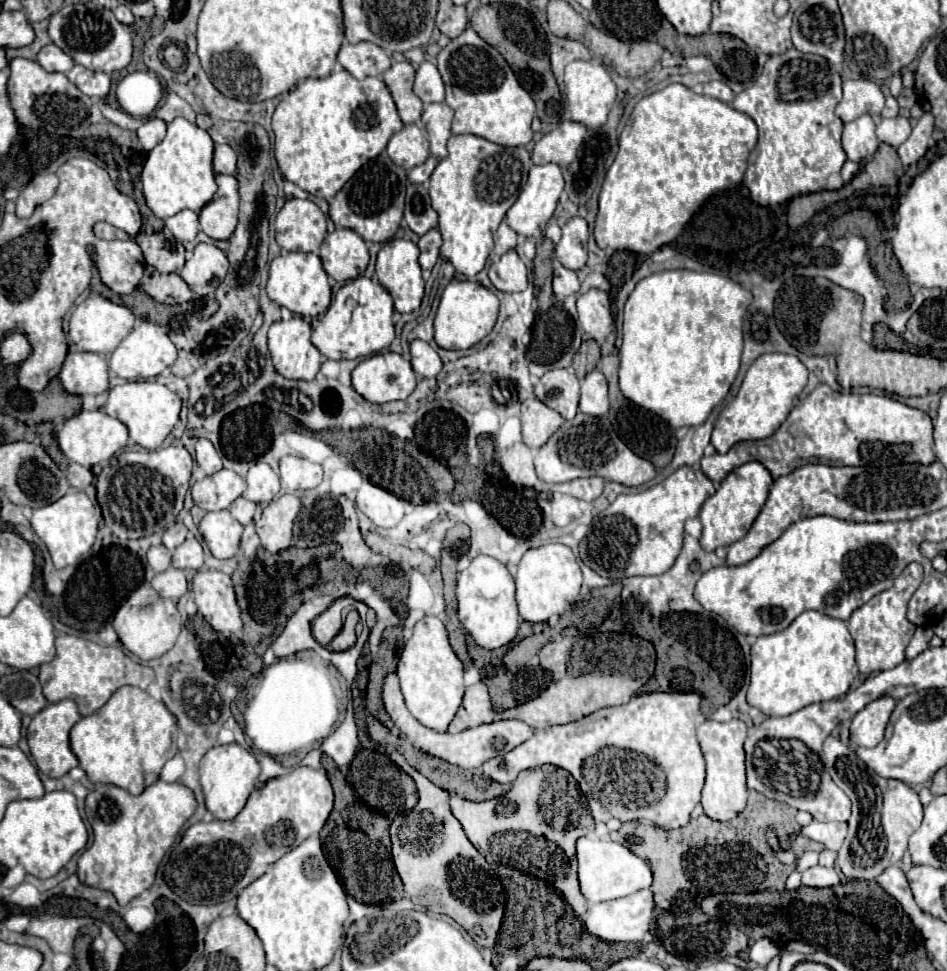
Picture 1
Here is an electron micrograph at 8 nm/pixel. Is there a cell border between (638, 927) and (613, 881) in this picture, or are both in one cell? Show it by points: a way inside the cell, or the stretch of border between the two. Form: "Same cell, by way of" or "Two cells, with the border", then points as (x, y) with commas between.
Two cells, with the border (588, 910), (592, 906), (598, 906), (600, 902), (623, 898), (643, 889), (650, 889)

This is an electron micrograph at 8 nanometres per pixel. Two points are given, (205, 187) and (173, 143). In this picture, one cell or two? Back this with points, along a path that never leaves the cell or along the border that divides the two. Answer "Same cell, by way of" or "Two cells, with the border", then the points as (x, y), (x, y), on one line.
Same cell, by way of (193, 173), (176, 143)

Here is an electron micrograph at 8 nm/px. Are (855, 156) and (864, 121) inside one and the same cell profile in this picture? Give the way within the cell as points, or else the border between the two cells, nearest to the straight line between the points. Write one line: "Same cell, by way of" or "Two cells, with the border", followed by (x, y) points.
Same cell, by way of (858, 138)

